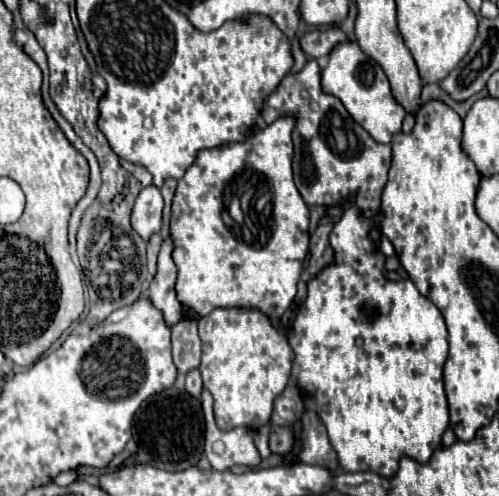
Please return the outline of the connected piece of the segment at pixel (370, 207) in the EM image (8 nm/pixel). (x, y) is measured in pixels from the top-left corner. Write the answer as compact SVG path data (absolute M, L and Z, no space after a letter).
M307 60L305 68L297 74L287 74L277 90L265 100L263 118L265 122L277 120L281 114L297 116L297 126L293 132L295 158L293 172L295 184L307 204L333 204L329 214L321 220L319 228L311 236L311 264L301 274L303 280L313 278L325 264L333 260L333 250L329 246L331 224L341 216L341 206L353 196L353 202L371 216L381 208L381 190L387 182L387 172L391 164L391 146L375 142L357 122L349 116L339 98L327 94L321 88L321 68L317 60Z

